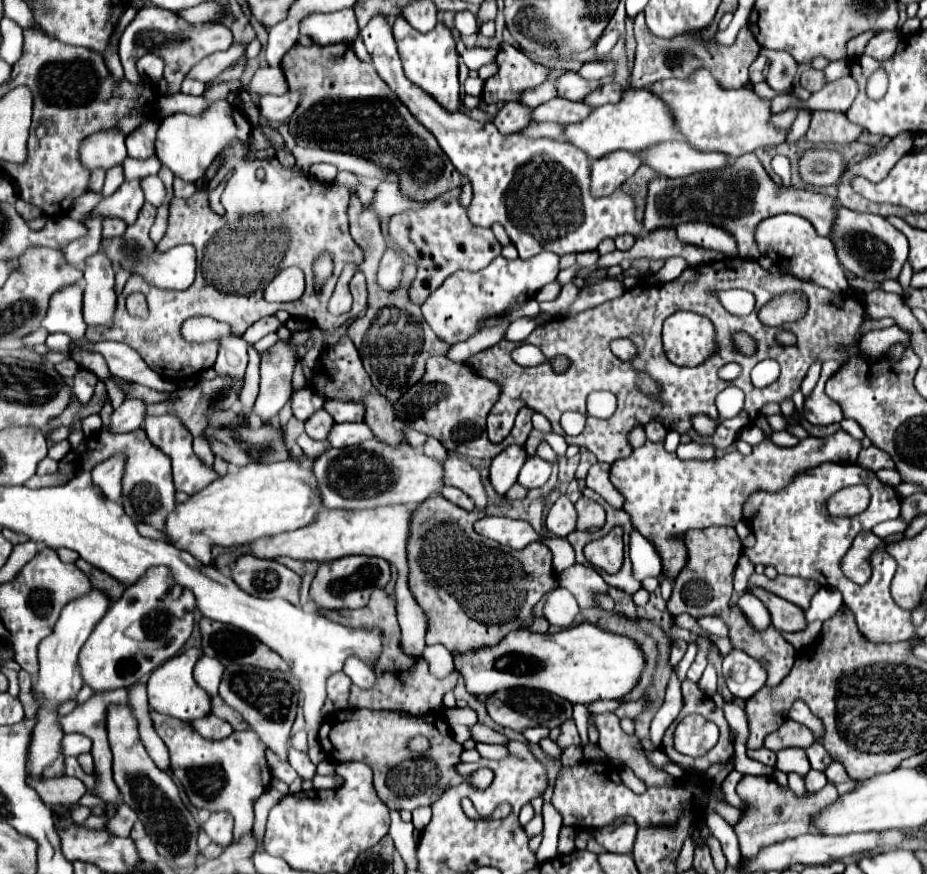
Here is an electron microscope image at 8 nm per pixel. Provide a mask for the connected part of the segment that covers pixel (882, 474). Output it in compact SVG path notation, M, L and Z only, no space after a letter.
M889 468L889 470L879 470L877 472L877 478L883 482L883 484L889 484L889 486L899 486L901 478L899 478L899 472L895 468Z

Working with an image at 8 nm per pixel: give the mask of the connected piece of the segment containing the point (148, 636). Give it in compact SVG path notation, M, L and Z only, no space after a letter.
M149 568L135 584L127 586L123 596L115 600L109 612L91 632L81 650L81 676L85 684L97 692L115 688L133 688L143 682L149 672L177 656L191 638L195 626L195 596L173 580L171 568Z

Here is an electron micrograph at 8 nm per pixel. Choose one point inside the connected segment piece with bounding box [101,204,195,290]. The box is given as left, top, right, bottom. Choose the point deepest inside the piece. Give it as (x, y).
(175, 270)

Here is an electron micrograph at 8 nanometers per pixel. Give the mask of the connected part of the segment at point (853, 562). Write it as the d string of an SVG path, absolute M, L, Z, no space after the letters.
M861 532L855 538L851 550L841 560L843 574L849 580L853 580L855 584L869 582L869 578L871 578L871 556L877 548L885 550L887 542L879 536L875 536L873 532Z

